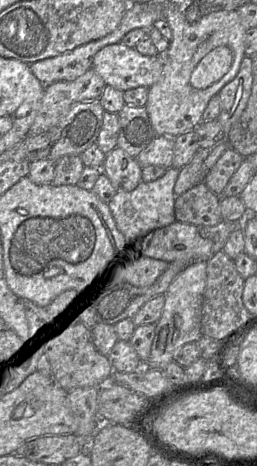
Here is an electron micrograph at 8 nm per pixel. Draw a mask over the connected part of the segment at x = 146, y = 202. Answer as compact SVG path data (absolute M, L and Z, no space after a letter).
M169 167L159 178L150 182L141 181L132 191L116 191L111 200L107 202L116 227L126 245L135 243L146 233L176 221L174 215L176 195L173 187L178 173L179 169Z

